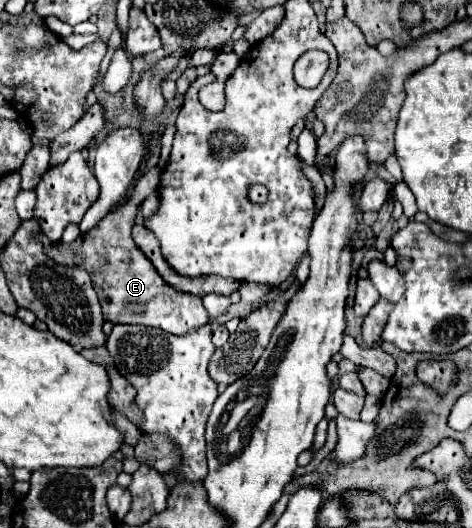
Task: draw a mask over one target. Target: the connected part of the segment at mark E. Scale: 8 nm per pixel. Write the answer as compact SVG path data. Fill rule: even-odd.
M150 168L136 182L134 192L124 206L110 212L110 216L104 216L90 232L80 234L72 244L58 242L46 248L44 252L62 266L78 266L90 274L106 322L144 324L182 336L192 328L204 326L208 322L208 312L204 310L200 296L178 292L168 282L162 280L162 276L156 272L150 260L146 260L146 256L142 256L142 252L136 248L128 228L134 226L138 204L158 188L158 182L160 182L158 168ZM104 228L106 228L106 236L104 236Z

